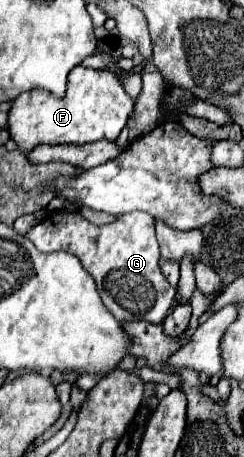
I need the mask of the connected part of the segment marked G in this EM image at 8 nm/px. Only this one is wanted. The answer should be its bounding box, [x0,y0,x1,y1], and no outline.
[26,211,176,323]

